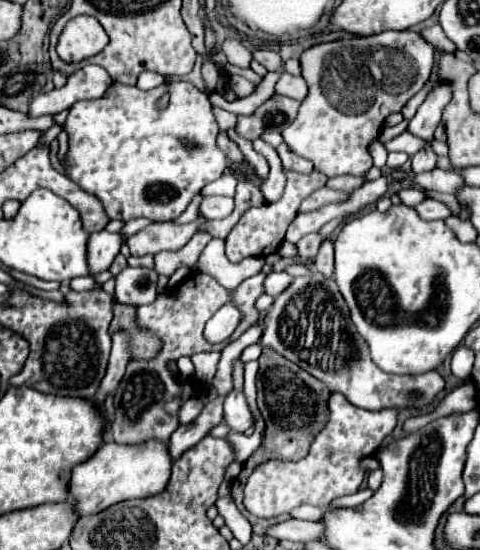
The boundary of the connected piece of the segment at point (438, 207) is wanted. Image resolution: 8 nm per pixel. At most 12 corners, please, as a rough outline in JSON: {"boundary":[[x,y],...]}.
{"boundary":[[430,199],[420,201],[414,209],[422,219],[446,219],[450,209]]}

